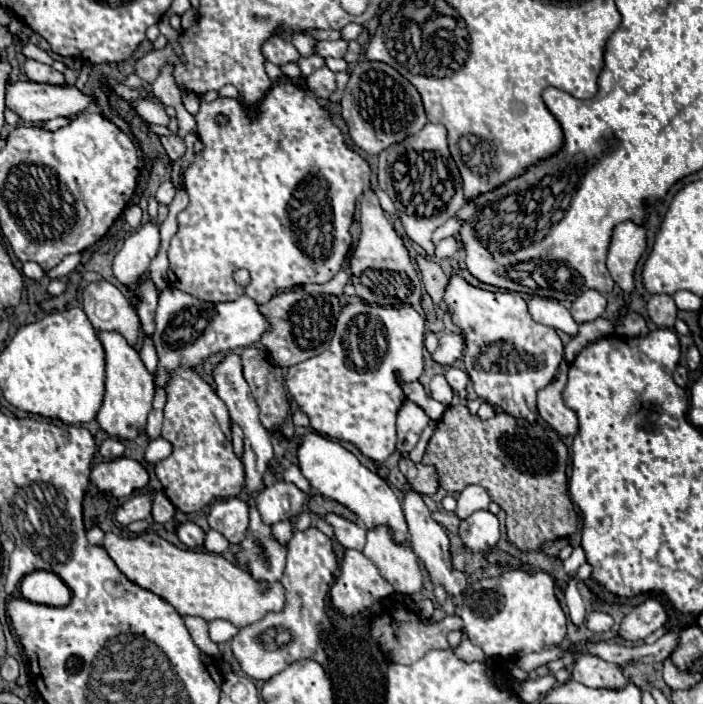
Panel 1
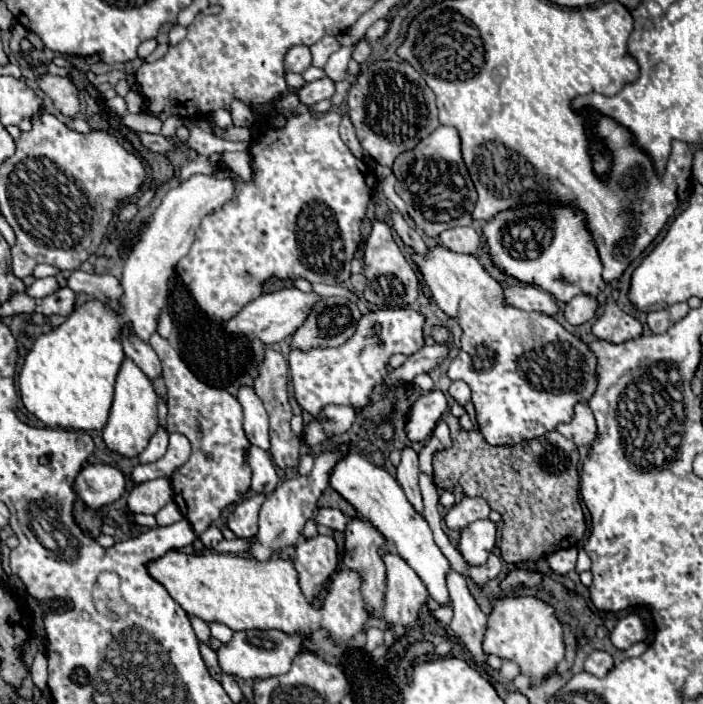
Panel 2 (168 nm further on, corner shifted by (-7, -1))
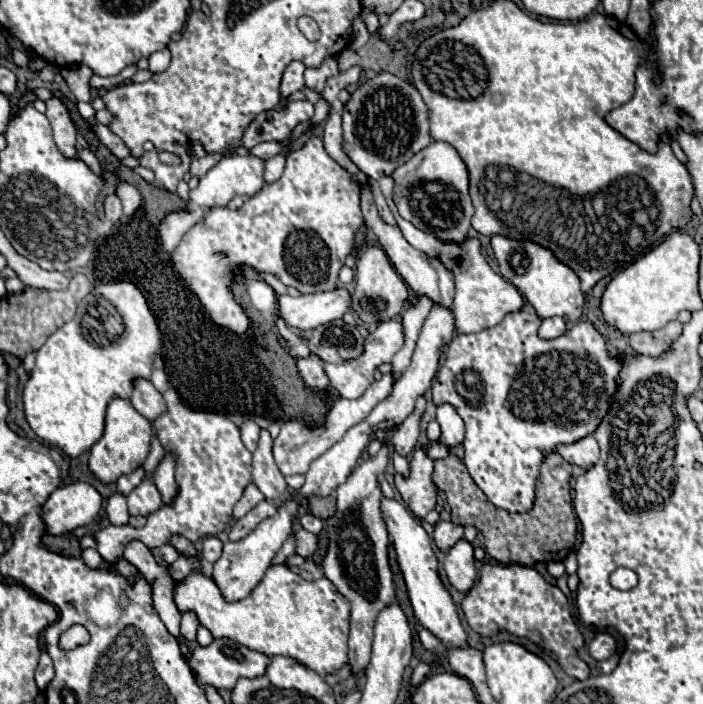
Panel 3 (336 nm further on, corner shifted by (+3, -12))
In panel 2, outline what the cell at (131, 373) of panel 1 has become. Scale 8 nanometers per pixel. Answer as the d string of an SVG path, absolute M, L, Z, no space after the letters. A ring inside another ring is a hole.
M125 357L119 373L117 373L117 383L115 383L115 397L113 397L113 407L109 413L109 421L103 429L103 439L109 449L125 455L125 457L135 457L139 455L153 433L159 427L157 419L157 393L153 389L151 379L133 363L133 359Z

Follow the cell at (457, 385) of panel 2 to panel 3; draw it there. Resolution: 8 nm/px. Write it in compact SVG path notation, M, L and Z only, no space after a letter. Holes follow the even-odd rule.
M441 404L441 408L437 408L437 422L441 426L441 438L439 438L441 444L445 444L449 450L455 450L457 446L463 444L465 424L461 416L457 416L453 408L449 408L449 404Z

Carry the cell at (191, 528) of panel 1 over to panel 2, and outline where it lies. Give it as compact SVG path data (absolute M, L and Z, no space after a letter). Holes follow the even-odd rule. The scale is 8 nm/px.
M211 525L211 527L205 529L205 533L203 533L199 539L201 539L201 543L205 545L205 549L215 549L217 543L223 539L223 535L221 535L221 531L219 531L215 525Z

